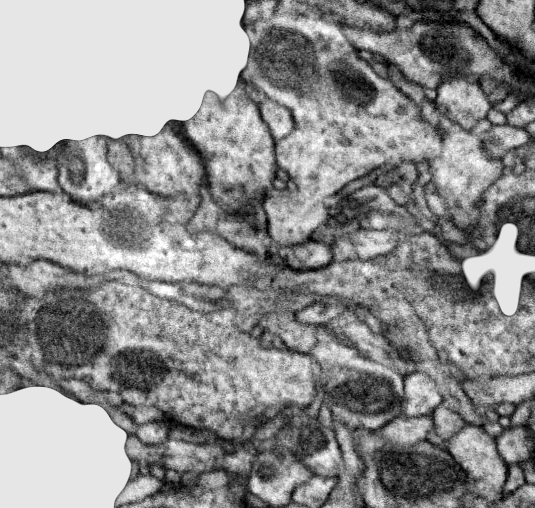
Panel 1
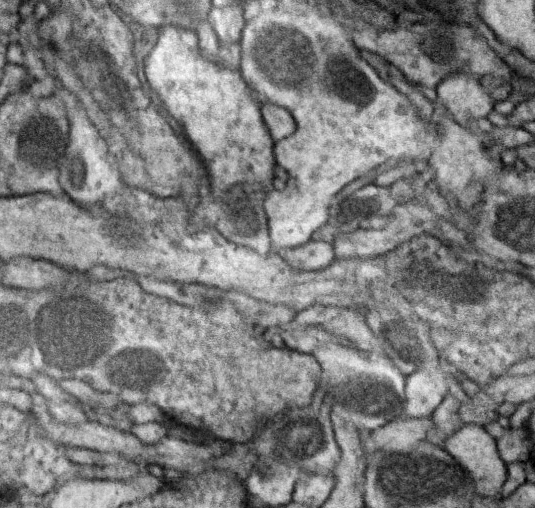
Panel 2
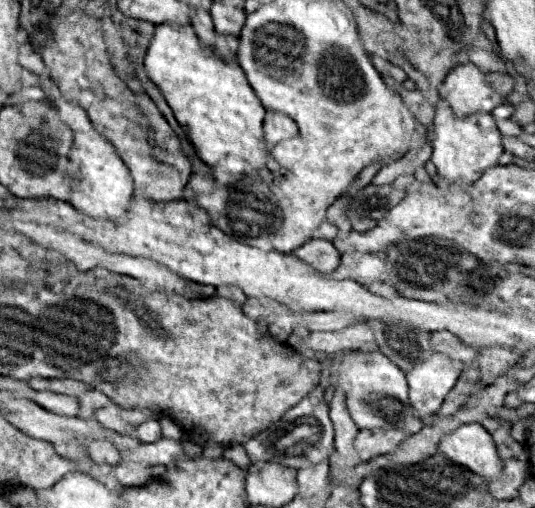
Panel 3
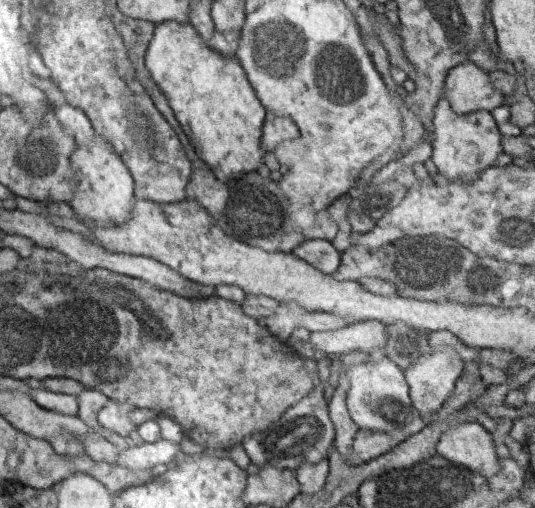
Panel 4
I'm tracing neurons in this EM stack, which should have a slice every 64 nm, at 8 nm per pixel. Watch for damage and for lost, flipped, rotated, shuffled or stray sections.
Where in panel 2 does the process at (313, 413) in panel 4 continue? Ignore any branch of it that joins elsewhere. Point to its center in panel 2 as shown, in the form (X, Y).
(304, 436)

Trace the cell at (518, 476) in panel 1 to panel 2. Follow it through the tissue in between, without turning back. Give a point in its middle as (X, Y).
(516, 478)

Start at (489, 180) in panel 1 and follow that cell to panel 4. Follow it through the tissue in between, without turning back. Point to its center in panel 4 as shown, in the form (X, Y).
(464, 145)

